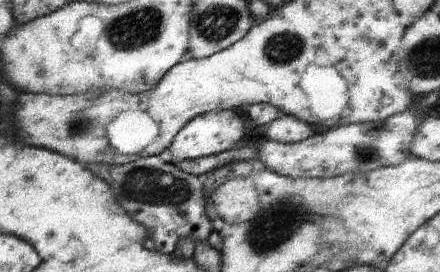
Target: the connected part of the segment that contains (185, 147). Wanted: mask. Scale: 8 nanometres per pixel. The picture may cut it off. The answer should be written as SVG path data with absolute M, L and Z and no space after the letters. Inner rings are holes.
M219 110L197 116L186 123L174 137L168 154L180 160L194 160L232 150L245 135L243 121L231 110Z

